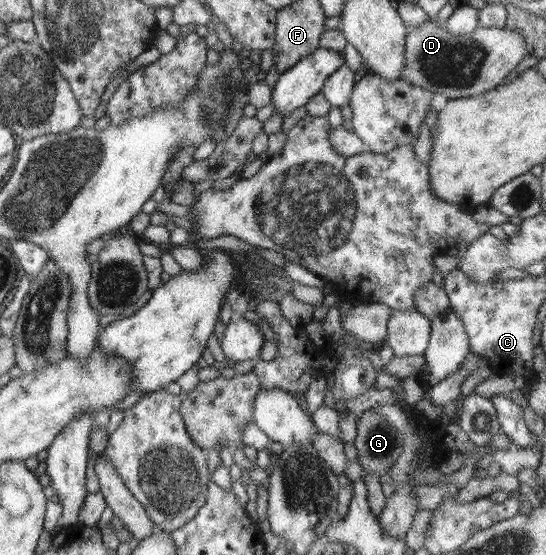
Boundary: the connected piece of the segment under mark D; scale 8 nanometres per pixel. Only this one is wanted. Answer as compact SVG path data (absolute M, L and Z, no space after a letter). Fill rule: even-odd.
M432 20L418 27L408 27L405 44L405 63L401 70L401 79L410 81L414 86L425 88L431 93L440 93L448 99L468 98L481 95L502 83L513 72L517 64L527 54L525 40L518 31L506 28L484 28L478 25L474 32L464 36L454 36L442 24L436 25Z

